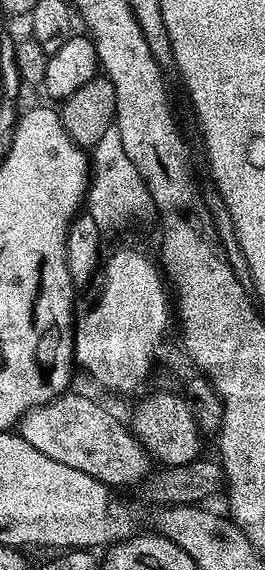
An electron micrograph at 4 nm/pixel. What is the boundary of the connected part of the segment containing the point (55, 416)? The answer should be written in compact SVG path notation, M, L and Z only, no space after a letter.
M65 393L28 412L18 424L18 434L30 441L38 453L46 453L46 457L54 457L54 461L62 461L70 469L82 469L82 473L90 473L90 477L113 489L127 483L143 484L150 475L150 456L143 443L102 404L95 403L88 395L72 394Z

